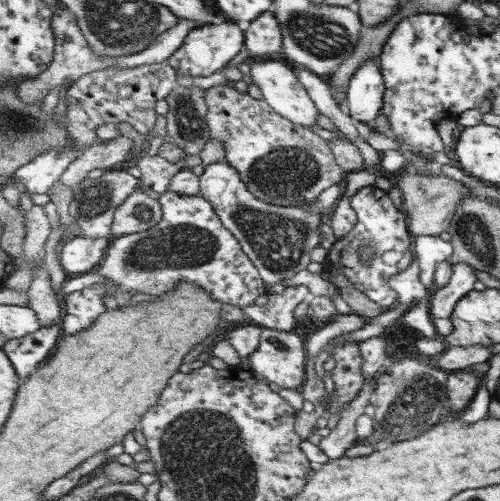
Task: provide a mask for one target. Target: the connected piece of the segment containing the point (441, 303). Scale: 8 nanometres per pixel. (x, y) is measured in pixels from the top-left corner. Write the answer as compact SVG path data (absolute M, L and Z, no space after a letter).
M466 262L452 263L454 268L450 281L442 287L432 289L432 301L430 312L434 318L450 319L457 308L457 303L470 292L476 285L476 270Z

